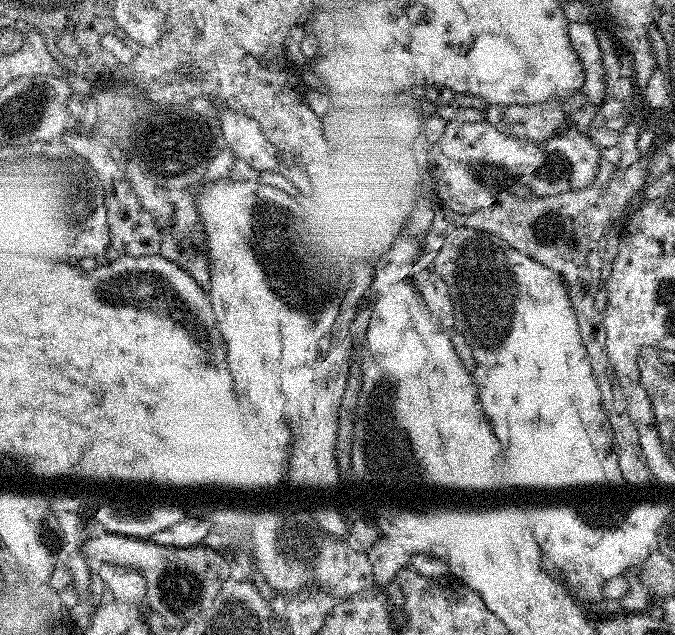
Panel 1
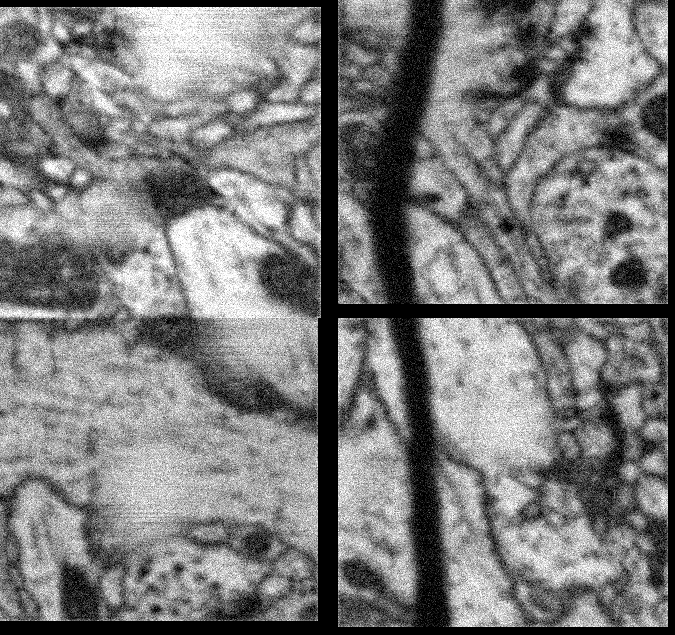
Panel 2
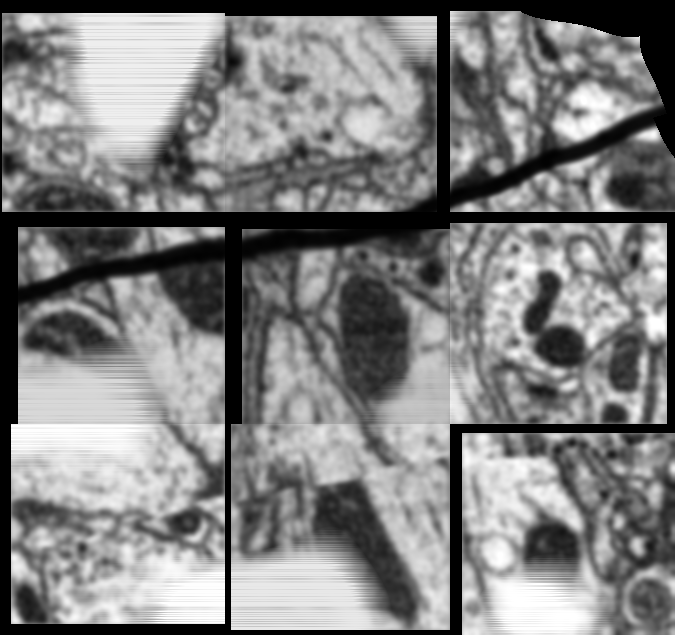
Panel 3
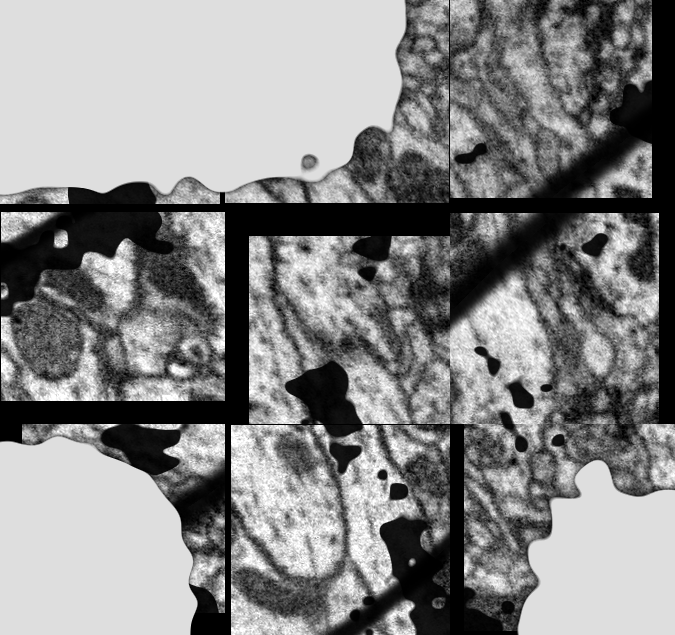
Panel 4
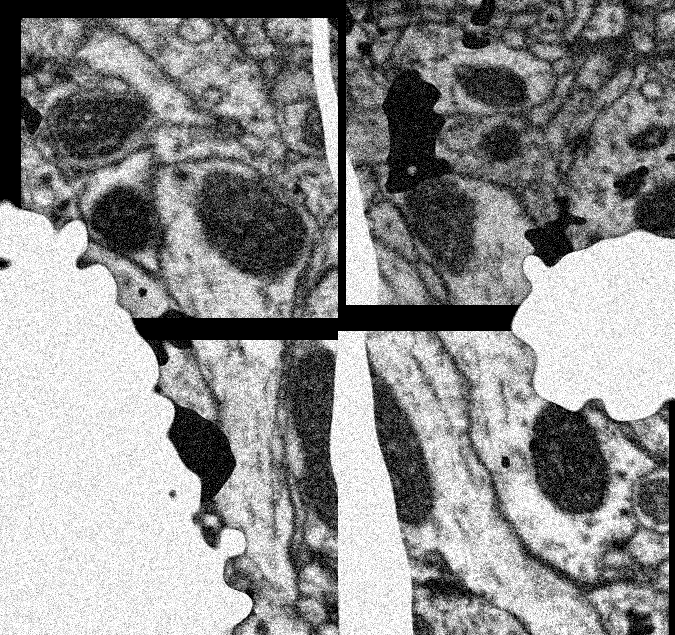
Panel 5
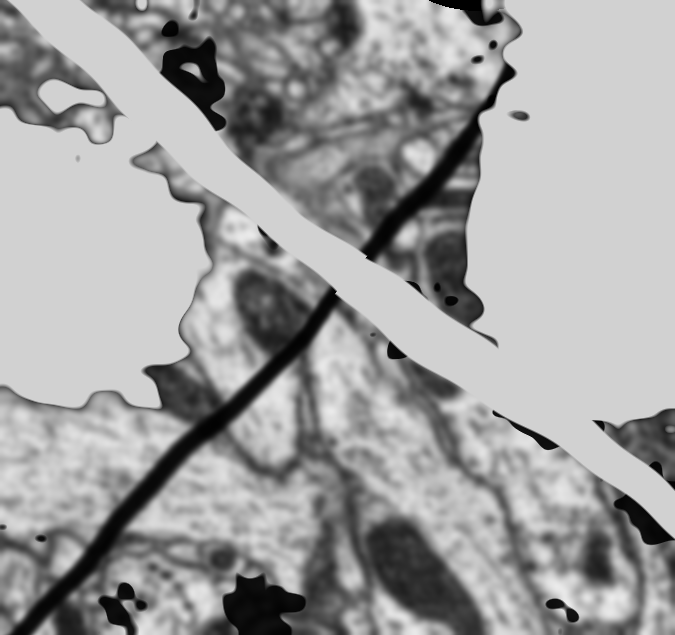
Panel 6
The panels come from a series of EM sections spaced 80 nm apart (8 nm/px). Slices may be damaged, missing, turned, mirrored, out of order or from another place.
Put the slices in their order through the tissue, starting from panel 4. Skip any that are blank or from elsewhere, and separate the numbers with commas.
4, 2, 6, 3, 1, 5

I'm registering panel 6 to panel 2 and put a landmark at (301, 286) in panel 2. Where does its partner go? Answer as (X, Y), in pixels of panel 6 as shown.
(280, 320)

